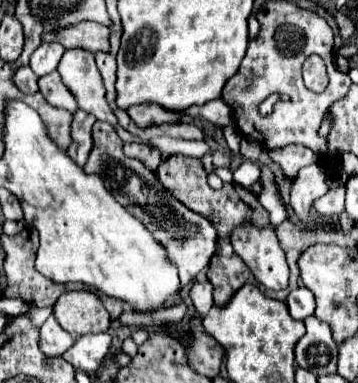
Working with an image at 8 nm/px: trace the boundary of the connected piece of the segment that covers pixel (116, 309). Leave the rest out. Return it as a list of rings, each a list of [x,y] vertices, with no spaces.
[[[101,294],[101,300],[103,300],[107,312],[111,314],[111,320],[119,320],[119,316],[121,316],[121,312],[123,312],[121,300],[113,300],[113,296],[109,298],[109,296],[103,296],[103,294]]]

